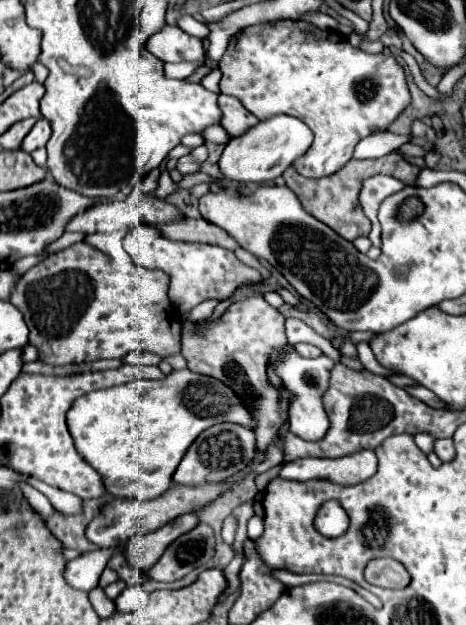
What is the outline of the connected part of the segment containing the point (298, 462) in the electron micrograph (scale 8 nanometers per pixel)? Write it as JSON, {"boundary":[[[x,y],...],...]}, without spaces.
{"boundary":[[[361,449],[353,455],[345,455],[339,459],[319,459],[319,457],[303,457],[285,463],[279,473],[285,479],[309,481],[309,479],[333,479],[341,485],[345,483],[361,483],[369,479],[377,471],[377,457],[369,449]]]}

